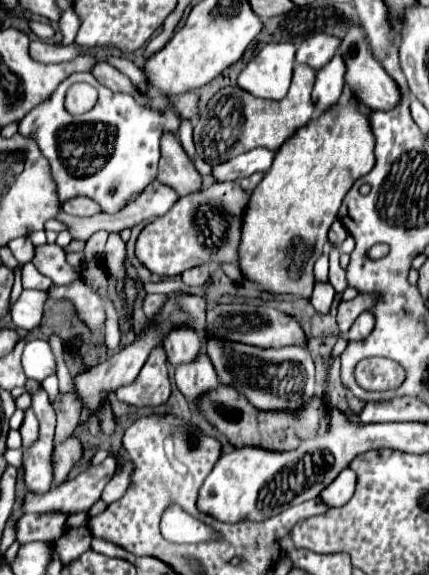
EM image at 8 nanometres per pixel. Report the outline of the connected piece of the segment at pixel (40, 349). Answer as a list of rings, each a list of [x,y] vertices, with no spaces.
[[[30,341],[22,353],[22,367],[28,379],[42,383],[46,377],[56,373],[56,357],[46,341]]]

